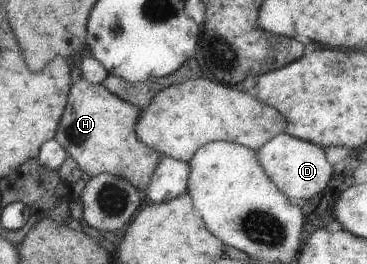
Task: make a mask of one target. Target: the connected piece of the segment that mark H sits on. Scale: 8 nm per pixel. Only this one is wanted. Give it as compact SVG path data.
M81 78L73 84L72 88L69 88L69 102L61 116L60 124L58 124L53 139L64 148L66 154L72 157L74 162L78 164L79 169L88 176L93 177L102 173L110 173L130 181L134 188L144 190L157 168L162 154L157 149L145 145L135 135L135 125L140 116L140 110L136 106L114 96L102 84L93 85Z

